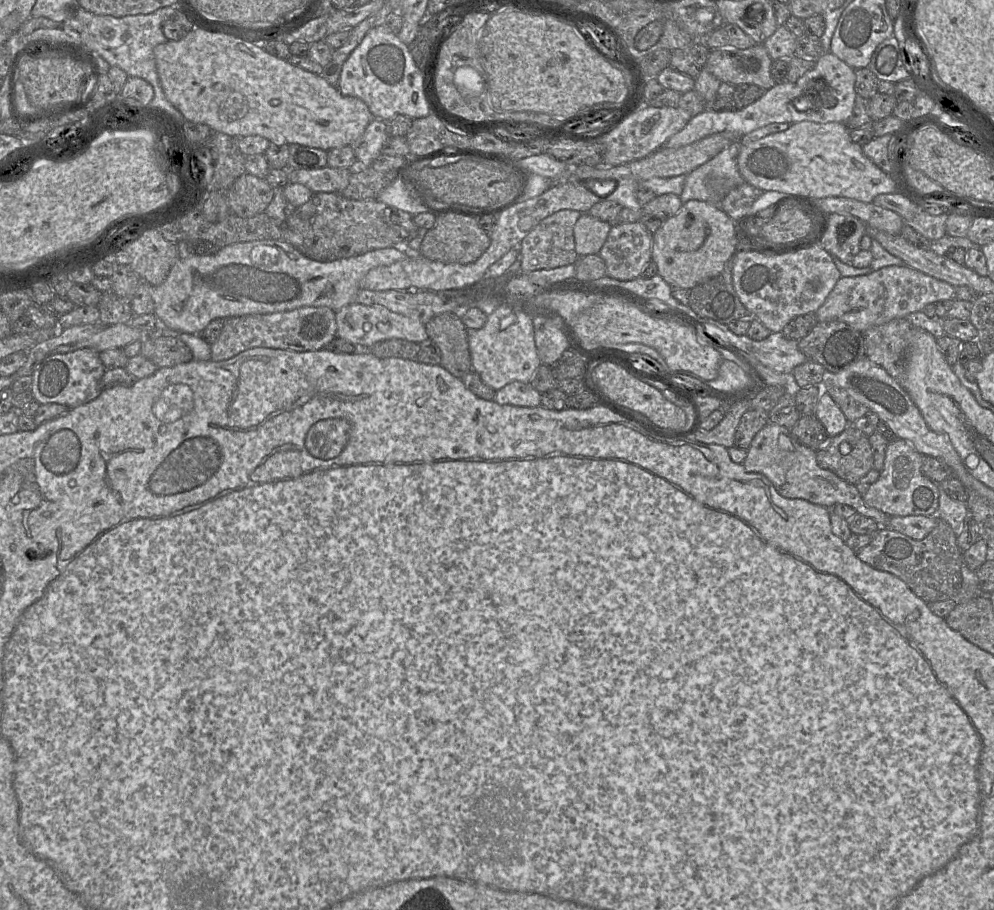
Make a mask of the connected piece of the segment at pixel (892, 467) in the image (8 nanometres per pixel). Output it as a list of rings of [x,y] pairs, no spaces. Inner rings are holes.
[[[899,438],[890,440],[879,478],[862,496],[865,504],[888,516],[936,516],[939,506],[939,484],[931,481],[922,473],[922,457],[923,455],[905,440]]]

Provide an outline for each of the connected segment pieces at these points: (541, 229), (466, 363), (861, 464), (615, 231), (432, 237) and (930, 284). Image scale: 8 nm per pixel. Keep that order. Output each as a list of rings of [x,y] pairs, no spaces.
[[[563,209],[541,220],[521,241],[519,274],[575,264],[578,254],[575,250],[573,230],[581,214],[575,210]]]
[[[461,312],[439,314],[425,324],[428,337],[441,351],[440,365],[457,378],[464,377],[472,370],[472,360],[468,342],[468,329],[461,319]]]
[[[849,424],[839,435],[827,437],[824,445],[817,450],[817,462],[821,468],[856,484],[874,468],[869,437]]]
[[[641,222],[612,225],[598,255],[606,266],[606,276],[628,281],[641,276],[644,267],[652,260],[653,234]]]
[[[455,213],[436,218],[436,223],[427,231],[419,254],[429,260],[443,263],[469,264],[476,261],[489,247],[490,237],[479,225],[478,220]]]
[[[907,265],[886,266],[867,275],[843,277],[816,311],[818,322],[840,321],[864,333],[871,327],[922,311],[930,303],[955,300],[955,287]]]

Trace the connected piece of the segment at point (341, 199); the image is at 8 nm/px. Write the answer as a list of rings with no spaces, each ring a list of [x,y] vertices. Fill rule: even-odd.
[[[319,192],[297,207],[285,221],[280,241],[287,242],[312,260],[331,262],[376,249],[405,247],[419,230],[413,215],[390,207],[377,198],[352,200],[341,193]]]

